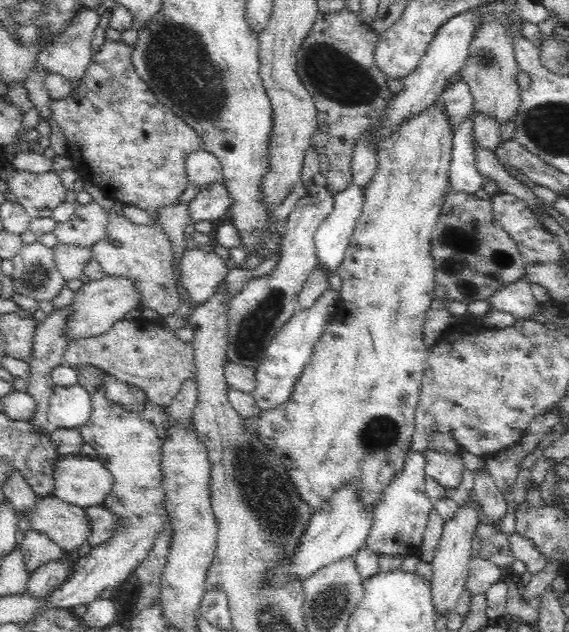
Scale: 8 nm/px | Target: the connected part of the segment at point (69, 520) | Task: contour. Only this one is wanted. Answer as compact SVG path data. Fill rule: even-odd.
M51 495L45 498L37 498L34 508L26 515L31 530L46 535L53 543L62 550L72 551L79 545L87 542L92 533L91 518L82 507L71 505Z

